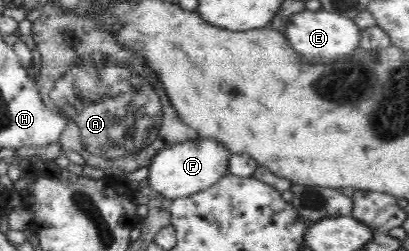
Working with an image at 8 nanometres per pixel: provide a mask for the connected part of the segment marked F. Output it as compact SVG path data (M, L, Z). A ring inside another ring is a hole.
M198 136L197 140L185 140L159 151L148 164L147 184L166 200L175 201L213 187L227 175L228 160L232 154L220 141L212 137Z

